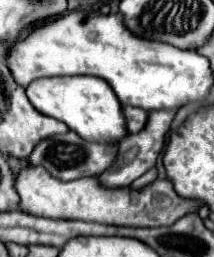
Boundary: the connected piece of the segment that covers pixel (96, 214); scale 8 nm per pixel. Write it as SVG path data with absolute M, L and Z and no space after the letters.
M26 167L16 175L16 191L20 195L20 209L32 215L44 215L50 219L80 219L80 221L94 221L104 225L118 225L118 227L162 227L172 225L176 219L190 211L198 211L198 199L180 199L174 193L174 187L168 179L146 185L144 189L136 191L132 187L106 191L100 187L94 177L84 177L76 181L60 181L44 167Z

